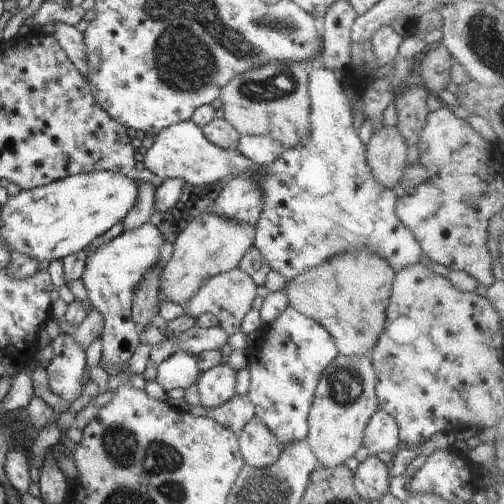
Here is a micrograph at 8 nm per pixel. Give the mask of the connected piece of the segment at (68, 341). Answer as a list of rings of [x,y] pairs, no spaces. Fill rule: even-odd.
[[[64,332],[52,340],[51,344],[53,358],[46,367],[50,390],[56,399],[66,400],[73,405],[75,400],[82,398],[85,351],[70,334]]]

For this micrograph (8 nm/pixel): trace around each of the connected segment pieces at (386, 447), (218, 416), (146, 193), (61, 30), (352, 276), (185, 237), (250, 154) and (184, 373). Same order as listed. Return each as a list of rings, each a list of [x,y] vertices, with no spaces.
[[[382,409],[376,411],[366,425],[363,438],[363,445],[368,448],[369,454],[377,455],[380,452],[394,454],[400,441],[396,421]]]
[[[235,394],[232,400],[218,408],[204,408],[209,417],[213,417],[222,426],[239,433],[252,418],[255,418],[254,405],[250,402],[247,394]]]
[[[147,180],[142,181],[140,184],[137,184],[138,187],[138,200],[136,204],[124,218],[122,222],[123,230],[134,230],[142,224],[148,222],[154,222],[155,217],[155,187],[152,182]]]
[[[55,22],[53,35],[58,40],[58,44],[64,49],[64,52],[66,52],[66,56],[78,69],[78,72],[86,78],[88,64],[86,64],[86,44],[84,44],[82,33],[72,25]]]
[[[354,250],[346,254],[336,254],[328,262],[322,262],[308,271],[304,270],[292,280],[286,280],[281,291],[287,296],[288,304],[292,308],[321,324],[336,342],[339,354],[348,358],[348,356],[368,355],[370,348],[374,348],[374,344],[384,332],[386,307],[391,296],[394,277],[395,270],[392,270],[392,266],[388,266],[386,260],[372,254],[370,250]]]
[[[201,213],[176,238],[173,254],[162,268],[158,298],[186,304],[200,290],[200,286],[214,275],[238,268],[242,256],[254,248],[254,228],[244,222],[234,222],[214,213]]]
[[[242,134],[239,136],[238,150],[260,166],[270,166],[285,150],[272,138],[260,135]]]
[[[180,351],[158,365],[155,381],[166,393],[172,388],[182,388],[187,391],[198,384],[201,373],[197,356]]]

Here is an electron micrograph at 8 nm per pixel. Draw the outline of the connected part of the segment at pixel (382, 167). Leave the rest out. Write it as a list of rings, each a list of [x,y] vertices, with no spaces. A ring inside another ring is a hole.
[[[382,126],[378,132],[373,132],[366,146],[368,166],[376,182],[388,190],[394,188],[402,180],[407,164],[406,140],[397,126]]]

